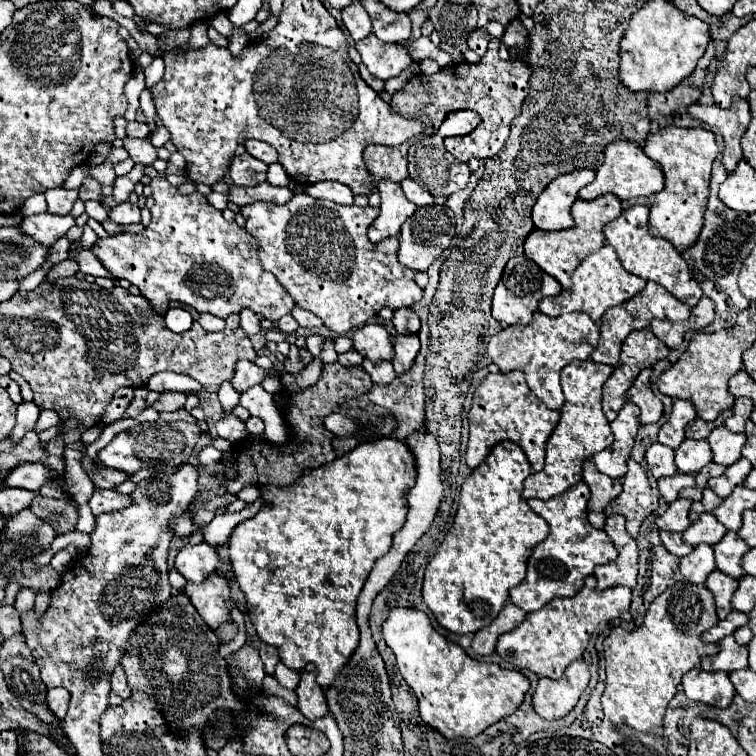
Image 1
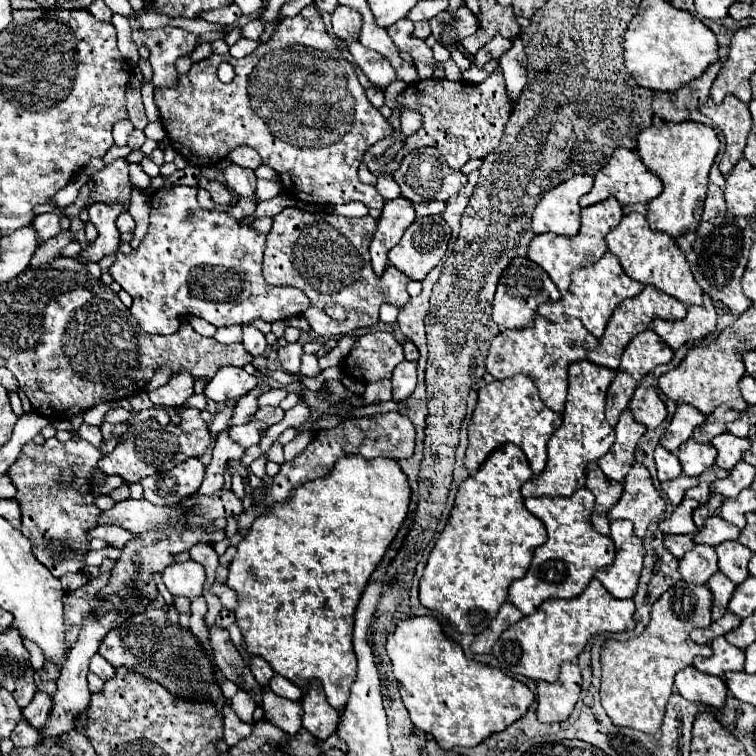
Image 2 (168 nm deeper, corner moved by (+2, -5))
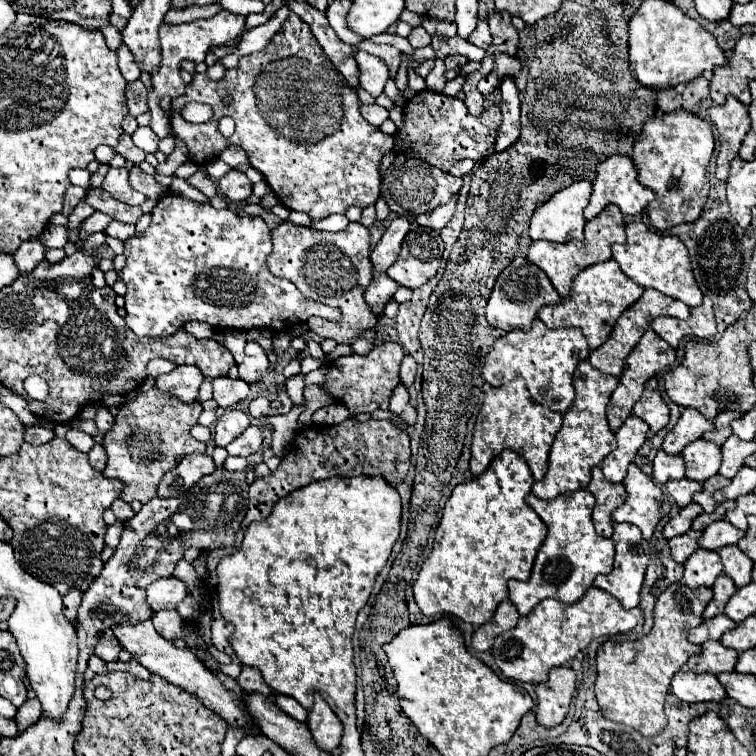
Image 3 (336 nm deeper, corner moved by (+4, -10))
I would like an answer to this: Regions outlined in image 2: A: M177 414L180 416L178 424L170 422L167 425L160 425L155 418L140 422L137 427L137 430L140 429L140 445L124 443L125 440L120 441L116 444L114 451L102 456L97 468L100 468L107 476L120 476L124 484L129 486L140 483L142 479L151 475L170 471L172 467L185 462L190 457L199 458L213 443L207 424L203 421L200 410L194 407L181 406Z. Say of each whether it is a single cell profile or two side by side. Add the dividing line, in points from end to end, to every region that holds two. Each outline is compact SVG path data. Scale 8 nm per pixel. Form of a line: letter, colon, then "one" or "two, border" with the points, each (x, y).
A: one

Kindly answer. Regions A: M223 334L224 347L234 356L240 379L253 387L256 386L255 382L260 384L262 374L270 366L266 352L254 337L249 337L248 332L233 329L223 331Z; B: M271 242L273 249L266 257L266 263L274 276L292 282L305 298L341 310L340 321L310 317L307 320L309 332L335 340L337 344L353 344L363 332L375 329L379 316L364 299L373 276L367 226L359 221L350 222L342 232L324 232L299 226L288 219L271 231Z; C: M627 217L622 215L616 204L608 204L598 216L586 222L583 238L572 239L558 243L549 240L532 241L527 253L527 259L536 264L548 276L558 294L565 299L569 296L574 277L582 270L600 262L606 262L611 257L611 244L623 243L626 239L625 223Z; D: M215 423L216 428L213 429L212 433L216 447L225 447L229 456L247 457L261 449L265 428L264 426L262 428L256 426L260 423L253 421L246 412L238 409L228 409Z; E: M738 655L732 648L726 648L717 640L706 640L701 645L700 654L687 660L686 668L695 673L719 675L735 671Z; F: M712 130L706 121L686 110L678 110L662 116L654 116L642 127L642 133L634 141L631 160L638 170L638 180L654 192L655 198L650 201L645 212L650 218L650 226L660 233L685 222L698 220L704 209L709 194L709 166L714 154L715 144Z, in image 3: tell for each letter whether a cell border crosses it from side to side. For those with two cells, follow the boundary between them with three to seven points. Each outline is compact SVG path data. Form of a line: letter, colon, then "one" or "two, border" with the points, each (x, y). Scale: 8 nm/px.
A: two, border (248, 336), (244, 344), (243, 357), (237, 364)
B: one
C: one
D: two, border (253, 421), (239, 433), (225, 447)
E: one
F: one

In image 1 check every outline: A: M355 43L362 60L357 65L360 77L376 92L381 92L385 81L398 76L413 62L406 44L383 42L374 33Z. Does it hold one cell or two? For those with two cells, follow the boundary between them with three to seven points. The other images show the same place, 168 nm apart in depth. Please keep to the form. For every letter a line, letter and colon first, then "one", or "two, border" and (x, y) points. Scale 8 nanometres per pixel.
A: two, border (363, 62), (372, 74), (384, 81)

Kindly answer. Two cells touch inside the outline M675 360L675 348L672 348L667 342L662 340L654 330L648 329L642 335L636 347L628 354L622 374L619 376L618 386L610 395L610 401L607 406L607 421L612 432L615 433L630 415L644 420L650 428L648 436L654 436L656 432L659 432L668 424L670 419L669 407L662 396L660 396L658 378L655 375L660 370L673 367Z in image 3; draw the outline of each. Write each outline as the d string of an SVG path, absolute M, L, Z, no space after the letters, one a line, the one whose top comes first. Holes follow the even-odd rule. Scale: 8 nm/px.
M648 329L642 335L636 347L628 354L624 362L622 374L619 376L618 386L610 395L610 401L607 406L607 421L612 432L615 433L622 426L622 423L625 422L626 418L632 415L632 407L641 398L647 380L655 377L656 373L660 372L660 370L673 367L675 360L675 348L672 348L667 342L662 340L654 330Z
M658 378L647 380L641 398L632 407L632 415L644 420L650 428L648 436L654 436L668 424L670 412L668 404L658 391Z

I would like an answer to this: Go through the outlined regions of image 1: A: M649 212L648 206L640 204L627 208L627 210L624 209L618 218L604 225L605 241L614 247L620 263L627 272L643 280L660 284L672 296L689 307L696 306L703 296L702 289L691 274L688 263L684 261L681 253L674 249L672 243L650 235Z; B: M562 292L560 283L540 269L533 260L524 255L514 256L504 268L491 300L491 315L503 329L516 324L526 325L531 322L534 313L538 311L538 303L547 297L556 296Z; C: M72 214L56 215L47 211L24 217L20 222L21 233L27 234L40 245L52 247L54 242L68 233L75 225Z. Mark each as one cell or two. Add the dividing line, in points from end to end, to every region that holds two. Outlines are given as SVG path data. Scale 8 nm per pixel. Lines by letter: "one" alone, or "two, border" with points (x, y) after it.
A: one
B: one
C: one

